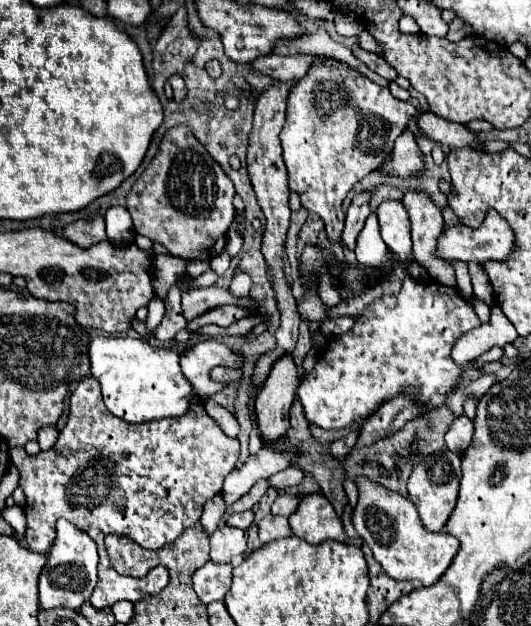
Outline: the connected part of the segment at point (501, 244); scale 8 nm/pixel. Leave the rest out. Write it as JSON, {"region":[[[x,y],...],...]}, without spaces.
{"region":[[[489,211],[485,223],[479,229],[469,229],[465,225],[451,225],[445,227],[445,231],[439,237],[439,257],[451,261],[451,259],[461,259],[465,263],[475,261],[475,263],[485,263],[485,261],[505,261],[515,249],[515,233],[511,225],[497,213]]]}

